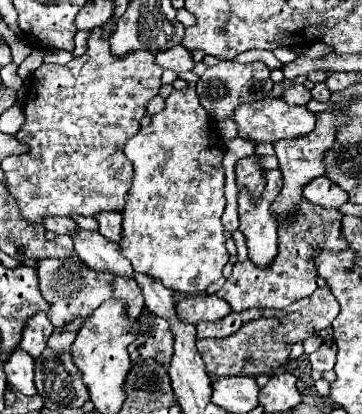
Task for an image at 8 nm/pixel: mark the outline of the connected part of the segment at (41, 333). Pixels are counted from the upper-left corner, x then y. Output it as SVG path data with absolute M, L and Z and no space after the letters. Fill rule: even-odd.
M37 313L27 321L19 347L25 349L33 359L39 359L41 353L45 351L45 347L47 347L47 339L49 339L51 331L53 331L53 325L47 319L47 315Z

